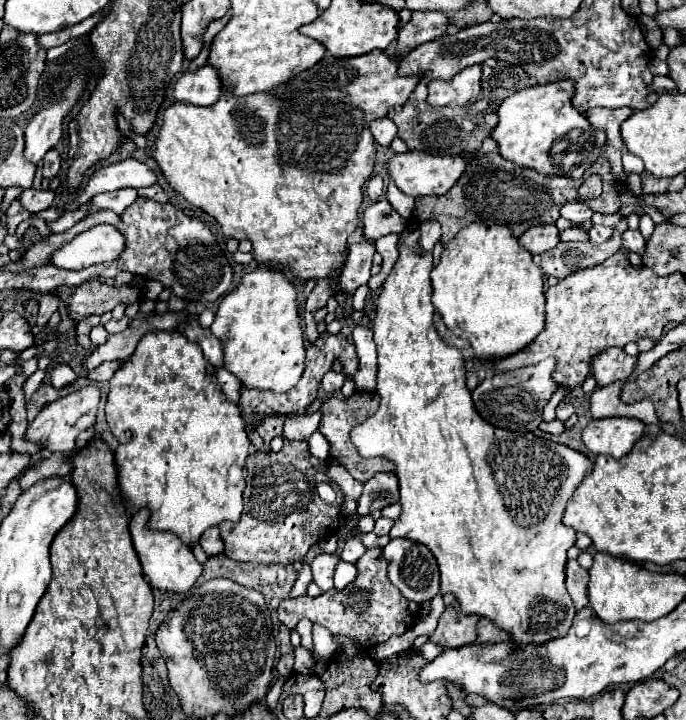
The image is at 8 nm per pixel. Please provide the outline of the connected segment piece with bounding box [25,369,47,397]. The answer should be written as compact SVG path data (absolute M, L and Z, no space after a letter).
M37 369L37 371L27 379L27 383L25 383L25 395L27 395L27 397L31 397L31 391L41 385L41 381L45 379L45 373L47 373L45 369Z

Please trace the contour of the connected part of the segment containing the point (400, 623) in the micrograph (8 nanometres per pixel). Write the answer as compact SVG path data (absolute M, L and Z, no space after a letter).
M369 549L359 561L359 579L351 583L345 591L327 591L315 599L301 595L301 597L287 597L281 601L277 615L279 621L287 629L295 629L295 625L301 621L301 617L311 619L313 623L319 623L327 627L333 635L345 635L353 639L361 649L375 647L383 641L387 641L391 635L403 635L415 621L419 605L405 599L389 581L387 577L387 563L381 549Z

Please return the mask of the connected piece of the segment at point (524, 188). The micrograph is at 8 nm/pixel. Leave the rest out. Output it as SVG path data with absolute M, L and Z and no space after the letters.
M499 153L489 155L473 155L467 171L461 179L453 185L447 195L441 197L425 197L425 205L417 203L413 217L421 223L425 219L437 219L443 227L443 245L447 245L461 227L469 225L471 221L495 221L495 223L509 223L509 229L515 237L523 235L533 225L555 223L559 219L559 209L567 201L579 199L579 183L583 179L569 179L557 175L541 175L533 169L519 167Z

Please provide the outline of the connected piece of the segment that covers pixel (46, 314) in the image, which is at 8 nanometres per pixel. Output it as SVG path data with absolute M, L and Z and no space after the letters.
M37 293L35 295L37 301L39 301L39 313L37 313L37 325L45 325L49 321L49 317L57 311L61 299L57 295L51 295L51 293Z

